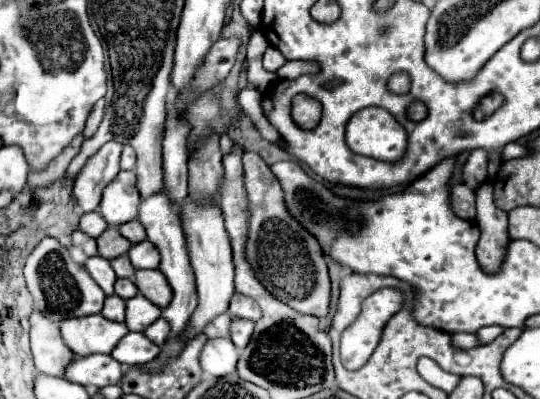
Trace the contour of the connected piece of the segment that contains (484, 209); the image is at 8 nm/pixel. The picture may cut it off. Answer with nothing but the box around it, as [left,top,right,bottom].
[477,182,511,272]

